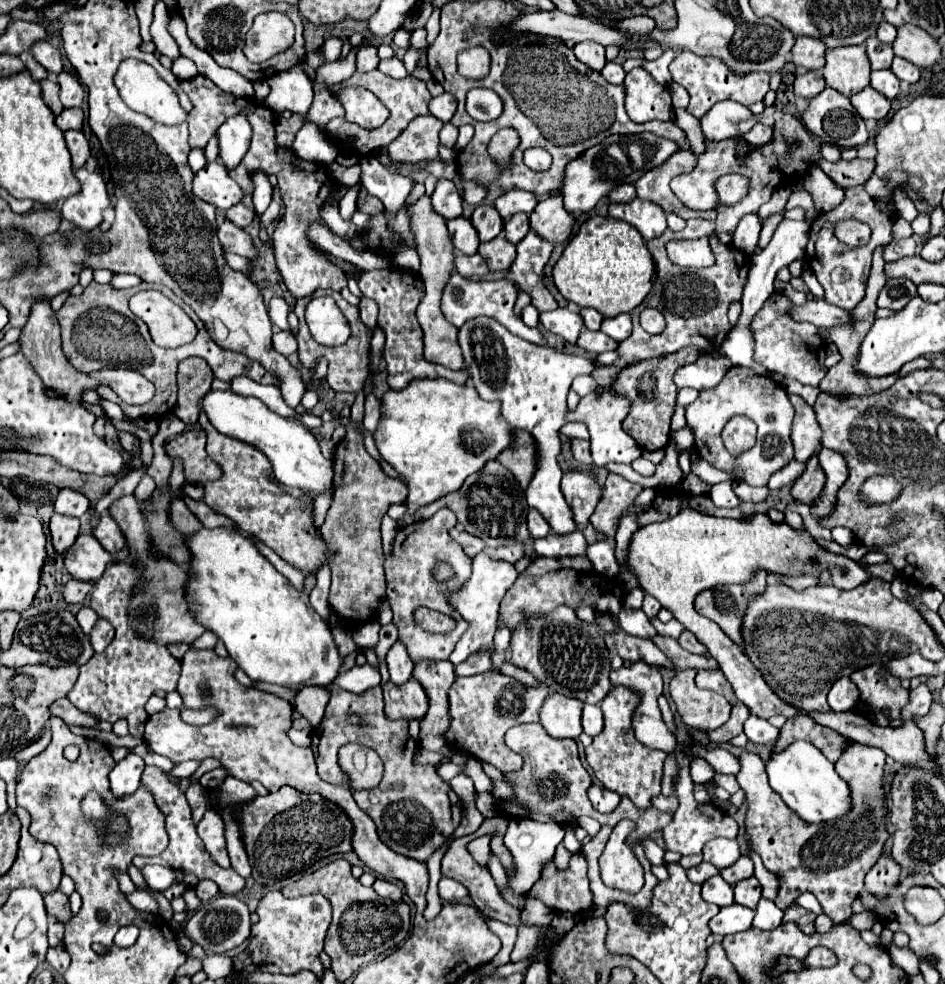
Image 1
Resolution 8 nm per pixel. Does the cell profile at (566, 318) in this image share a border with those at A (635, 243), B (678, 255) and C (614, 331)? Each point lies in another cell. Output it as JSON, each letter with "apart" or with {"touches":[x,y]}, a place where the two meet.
{"A":{"touches":[582,319]},"B":"apart","C":"apart"}

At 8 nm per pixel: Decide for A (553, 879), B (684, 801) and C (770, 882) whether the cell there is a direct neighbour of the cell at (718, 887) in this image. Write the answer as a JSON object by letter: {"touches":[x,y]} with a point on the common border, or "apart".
{"A":"apart","B":"apart","C":"apart"}

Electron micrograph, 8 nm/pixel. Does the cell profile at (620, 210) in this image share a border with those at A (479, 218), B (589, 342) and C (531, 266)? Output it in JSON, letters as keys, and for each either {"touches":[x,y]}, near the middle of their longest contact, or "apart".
{"A":"apart","B":"apart","C":"apart"}

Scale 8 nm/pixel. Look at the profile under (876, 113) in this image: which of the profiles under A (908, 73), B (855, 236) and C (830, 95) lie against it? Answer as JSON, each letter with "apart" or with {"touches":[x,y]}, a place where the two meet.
{"A":"apart","B":"apart","C":{"touches":[855,109]}}

